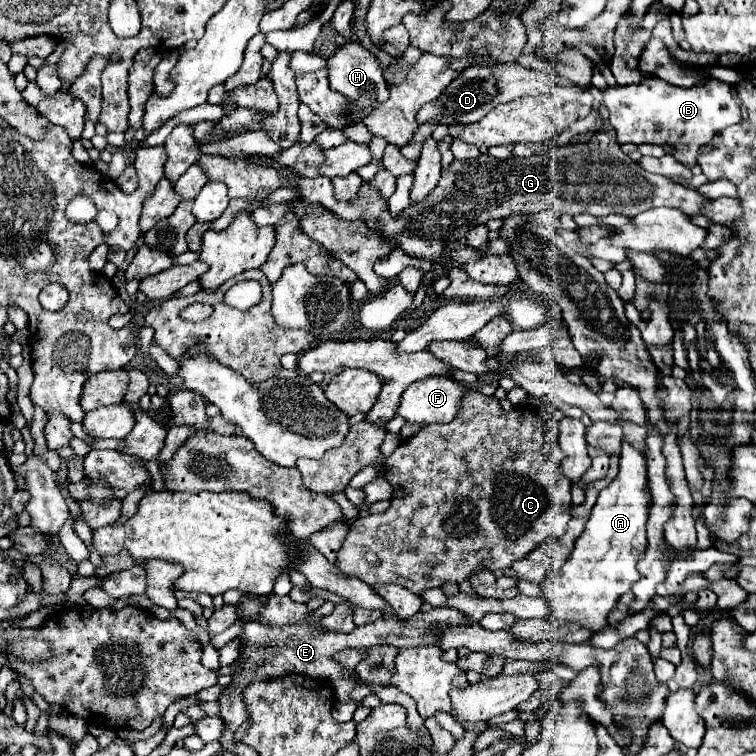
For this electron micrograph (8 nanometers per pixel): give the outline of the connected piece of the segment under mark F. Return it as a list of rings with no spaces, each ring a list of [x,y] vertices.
[[[424,378],[404,390],[398,414],[408,424],[420,426],[450,422],[460,408],[462,392],[462,386],[452,378]]]

